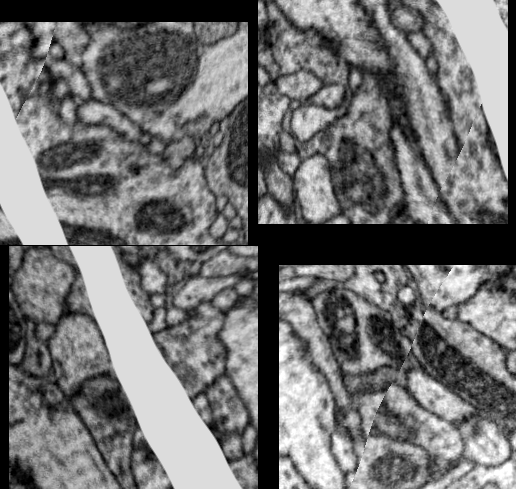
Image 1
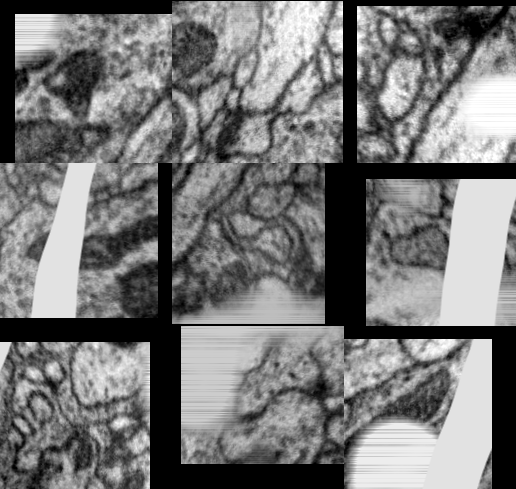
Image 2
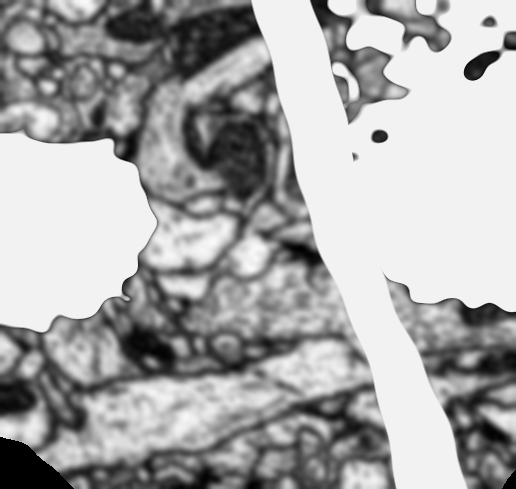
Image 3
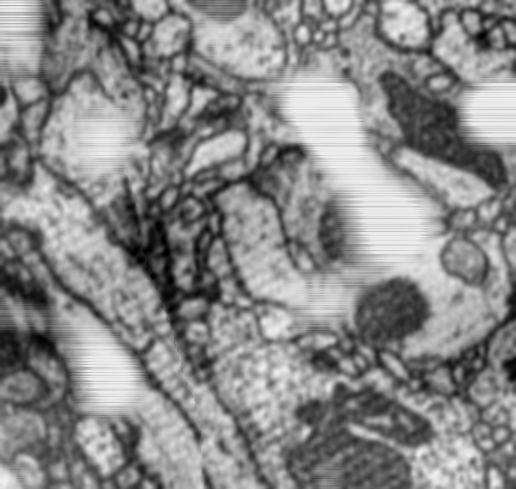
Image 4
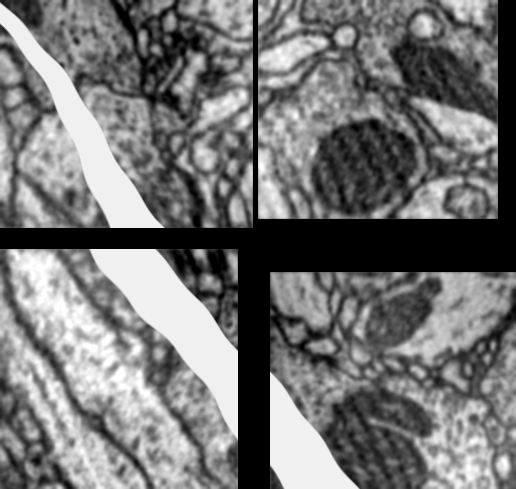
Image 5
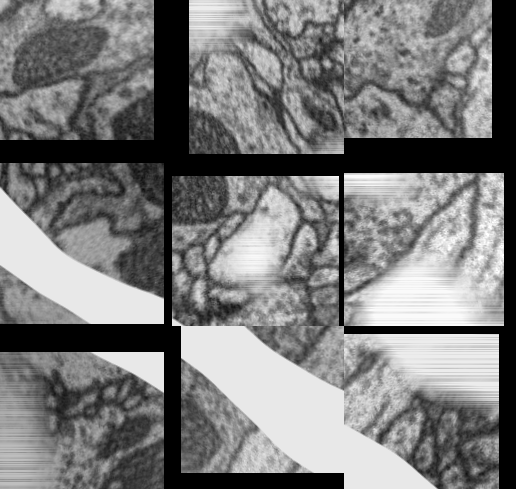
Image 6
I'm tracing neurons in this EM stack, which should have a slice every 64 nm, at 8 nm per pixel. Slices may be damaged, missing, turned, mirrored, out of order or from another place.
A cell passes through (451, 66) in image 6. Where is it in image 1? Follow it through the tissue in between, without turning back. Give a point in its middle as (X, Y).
(40, 293)

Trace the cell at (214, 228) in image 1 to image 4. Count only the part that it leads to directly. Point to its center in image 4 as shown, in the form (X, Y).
(482, 434)

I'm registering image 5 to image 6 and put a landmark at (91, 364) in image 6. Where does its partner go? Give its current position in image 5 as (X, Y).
(416, 344)

